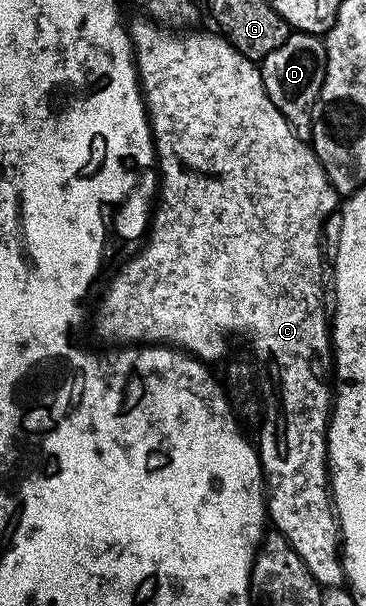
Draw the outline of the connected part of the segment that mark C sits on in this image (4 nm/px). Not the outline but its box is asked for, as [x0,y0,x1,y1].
[98,17,340,588]

